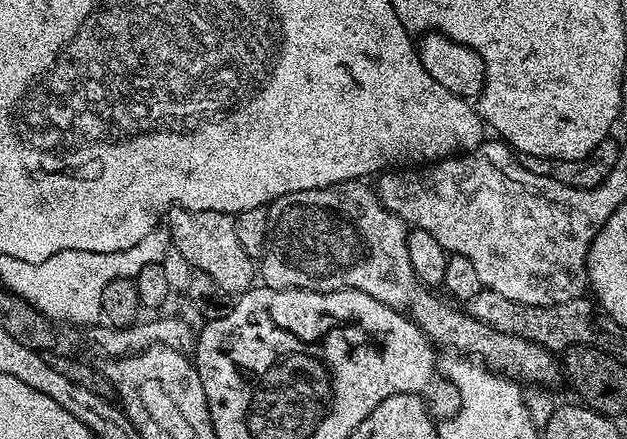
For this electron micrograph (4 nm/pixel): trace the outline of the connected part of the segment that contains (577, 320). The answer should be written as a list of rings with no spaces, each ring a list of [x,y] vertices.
[[[484,288],[477,295],[473,295],[469,312],[478,321],[497,331],[529,339],[552,351],[562,351],[574,345],[589,345],[596,340],[595,317],[591,314],[592,302],[587,300],[586,296],[582,296],[556,305],[530,305],[505,299],[505,295],[497,295],[497,291]]]

